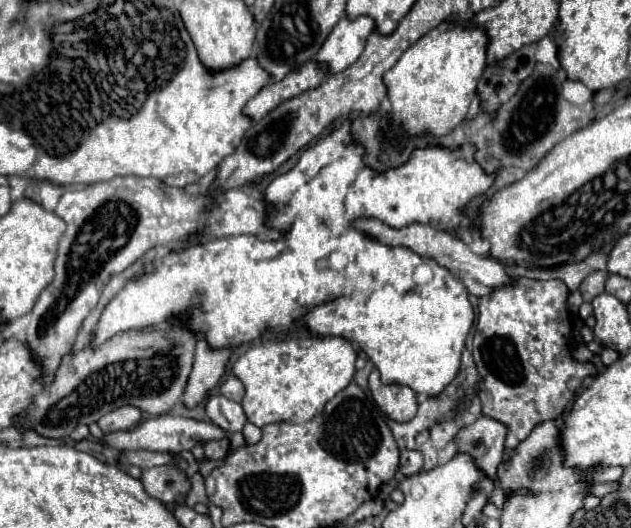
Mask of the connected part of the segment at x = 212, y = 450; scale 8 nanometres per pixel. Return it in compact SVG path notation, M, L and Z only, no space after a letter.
M228 439L208 441L208 443L204 445L204 455L206 455L206 459L210 459L210 461L218 461L218 459L224 459L224 457L226 457L228 447L230 447Z

